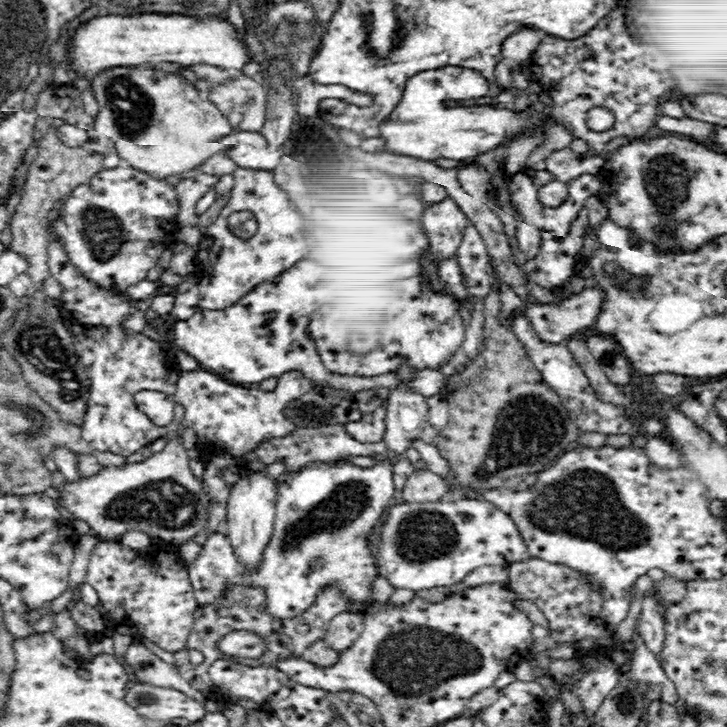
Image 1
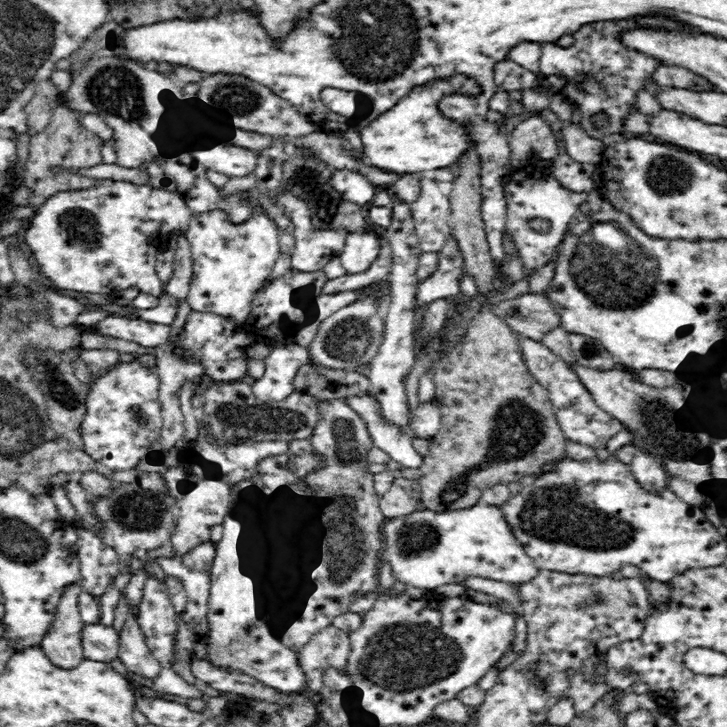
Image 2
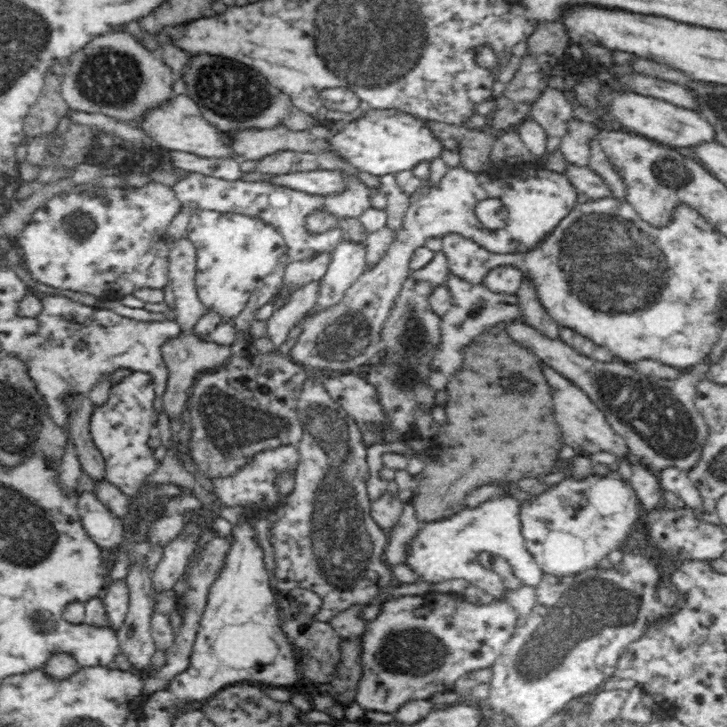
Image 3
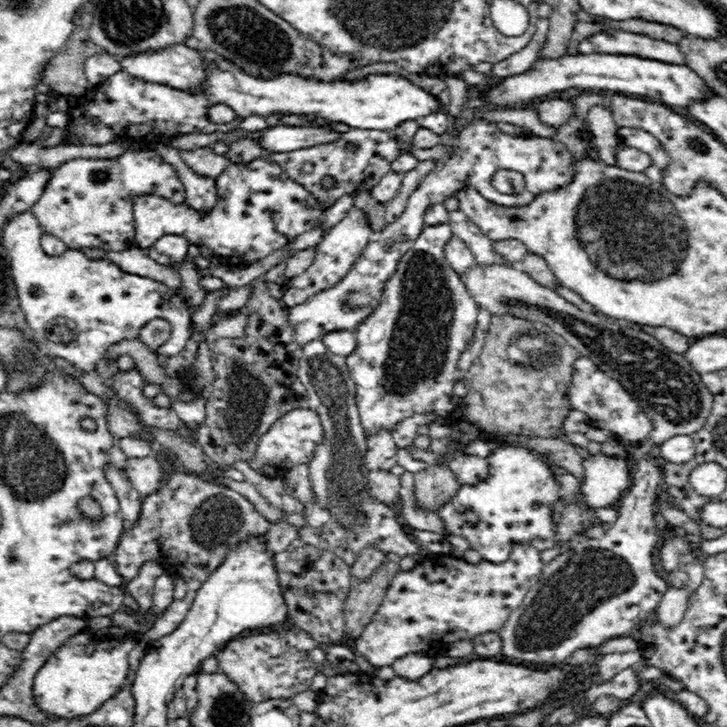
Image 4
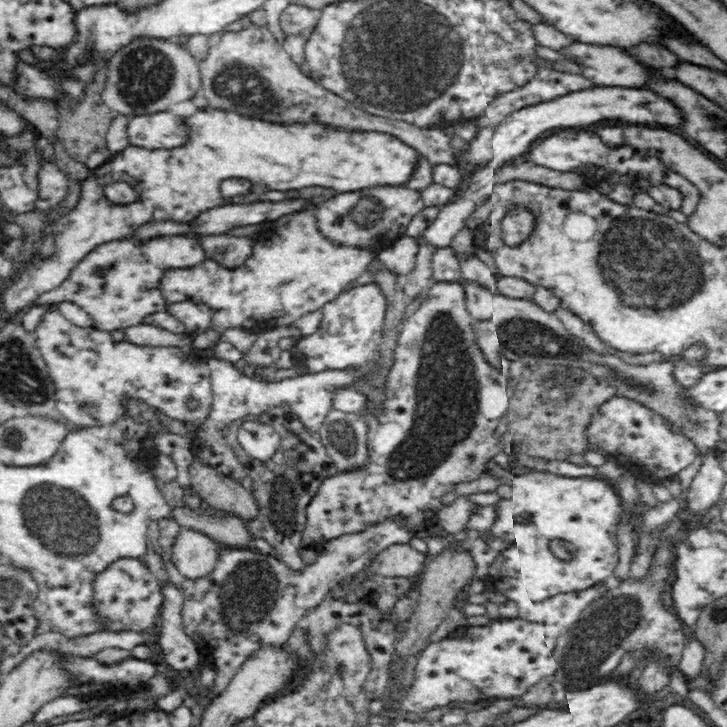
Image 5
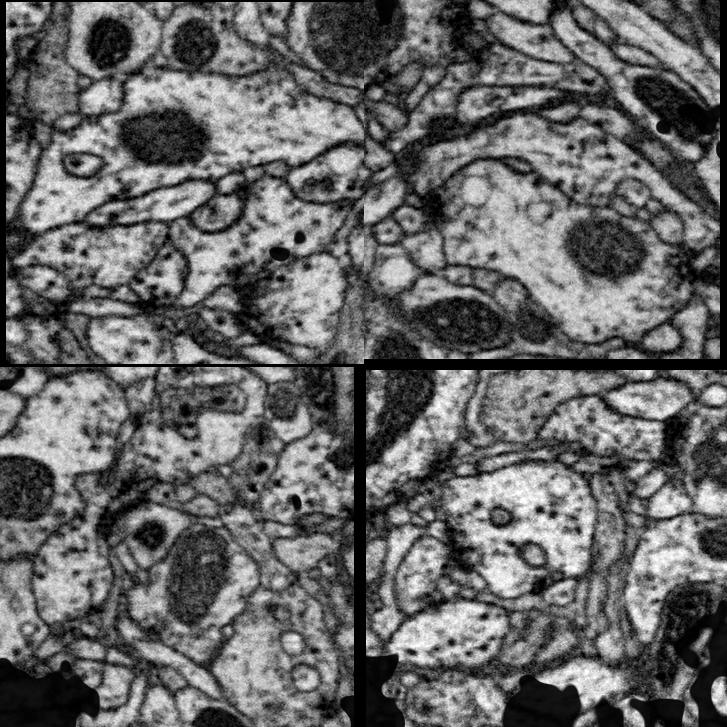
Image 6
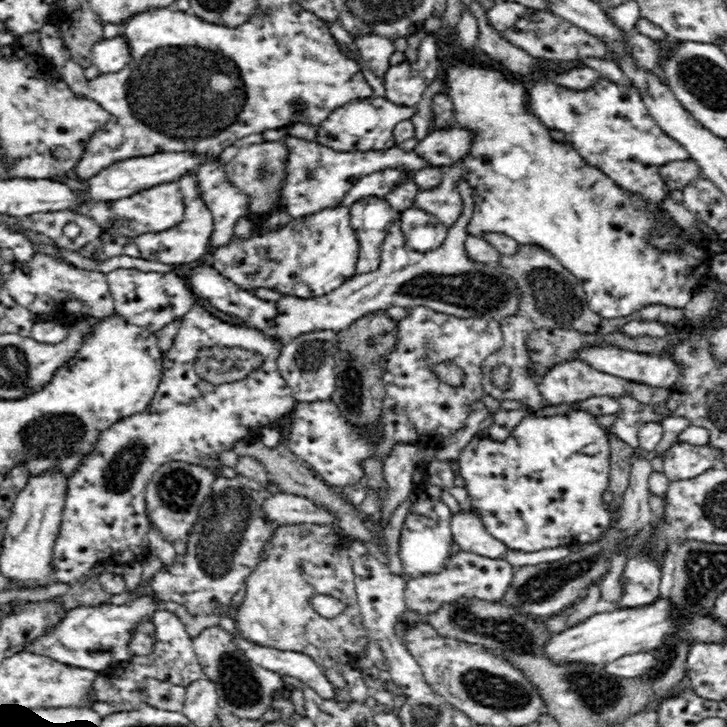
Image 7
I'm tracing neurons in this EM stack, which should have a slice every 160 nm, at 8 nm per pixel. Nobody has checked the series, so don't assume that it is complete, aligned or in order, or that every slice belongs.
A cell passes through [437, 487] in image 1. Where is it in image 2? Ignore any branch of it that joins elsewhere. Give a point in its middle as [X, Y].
[405, 496]

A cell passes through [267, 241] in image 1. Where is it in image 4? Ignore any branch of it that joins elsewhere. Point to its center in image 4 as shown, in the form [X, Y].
[259, 210]

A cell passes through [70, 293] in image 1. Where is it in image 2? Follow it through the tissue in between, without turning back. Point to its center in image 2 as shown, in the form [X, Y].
[111, 432]

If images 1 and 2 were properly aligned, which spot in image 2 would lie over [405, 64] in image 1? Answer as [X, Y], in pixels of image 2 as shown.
[405, 72]

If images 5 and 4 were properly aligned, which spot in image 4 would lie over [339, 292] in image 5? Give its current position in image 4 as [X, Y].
[316, 225]

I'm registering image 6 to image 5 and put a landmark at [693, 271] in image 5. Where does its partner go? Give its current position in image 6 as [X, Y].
[648, 259]

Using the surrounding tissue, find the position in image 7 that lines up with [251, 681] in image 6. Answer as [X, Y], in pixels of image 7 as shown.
[272, 640]

